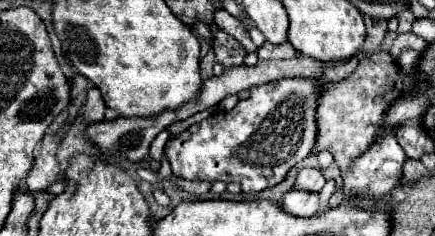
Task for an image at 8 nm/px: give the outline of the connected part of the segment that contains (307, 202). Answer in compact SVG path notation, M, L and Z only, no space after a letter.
M290 189L282 199L282 209L294 217L314 217L318 213L318 193Z

